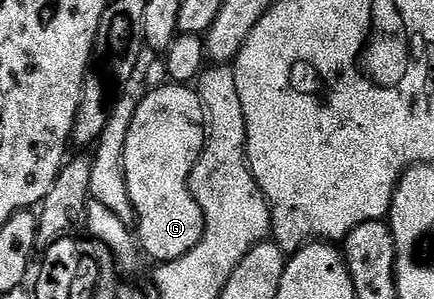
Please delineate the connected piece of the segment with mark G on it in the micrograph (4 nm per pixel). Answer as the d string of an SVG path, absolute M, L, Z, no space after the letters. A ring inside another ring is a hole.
M162 84L148 91L149 95L137 103L137 111L127 132L127 144L123 152L127 192L133 205L135 238L140 249L160 264L179 260L191 248L199 244L205 231L203 212L189 191L189 177L194 164L205 147L205 114L201 111L201 101L196 89L189 84Z

